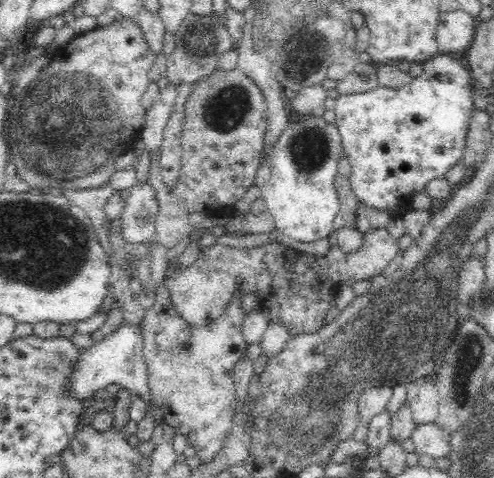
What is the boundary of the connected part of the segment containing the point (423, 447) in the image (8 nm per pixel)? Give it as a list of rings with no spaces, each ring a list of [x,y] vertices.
[[[436,422],[416,425],[411,438],[415,451],[420,455],[428,455],[433,460],[447,458],[451,451],[451,433]]]

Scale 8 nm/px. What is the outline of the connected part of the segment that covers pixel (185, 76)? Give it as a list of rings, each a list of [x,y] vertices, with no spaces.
[[[190,12],[180,24],[180,28],[173,33],[175,36],[174,50],[166,55],[167,67],[166,77],[169,84],[180,86],[182,84],[190,85],[192,82],[201,81],[202,78],[208,77],[215,72],[224,52],[232,49],[232,38],[224,26],[218,23],[213,14],[208,16],[196,16]]]

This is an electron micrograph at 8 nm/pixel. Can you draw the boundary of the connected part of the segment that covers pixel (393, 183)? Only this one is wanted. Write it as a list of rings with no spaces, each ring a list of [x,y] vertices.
[[[438,53],[422,63],[424,70],[422,74],[414,78],[409,84],[406,84],[406,86],[402,86],[398,89],[389,88],[388,86],[379,86],[367,92],[341,95],[335,100],[335,108],[333,110],[336,113],[335,126],[339,129],[338,132],[342,140],[343,152],[348,158],[348,161],[350,161],[351,175],[349,181],[351,189],[354,191],[356,198],[368,208],[376,208],[383,212],[389,212],[400,206],[408,205],[408,196],[420,194],[420,192],[425,190],[426,184],[428,184],[430,180],[444,178],[450,168],[463,161],[463,153],[465,152],[467,142],[466,132],[469,130],[470,120],[475,110],[473,88],[476,89],[477,86],[469,70],[464,67],[464,64],[462,64],[458,58],[454,58],[450,53]]]

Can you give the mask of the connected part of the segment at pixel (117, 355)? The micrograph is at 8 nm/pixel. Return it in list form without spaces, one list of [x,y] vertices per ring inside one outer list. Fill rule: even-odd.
[[[122,322],[120,328],[116,328],[110,336],[107,336],[91,347],[83,350],[84,354],[78,358],[78,364],[74,364],[71,373],[69,374],[69,381],[63,388],[67,392],[67,396],[75,398],[76,400],[86,400],[91,398],[94,392],[106,388],[108,384],[119,384],[129,390],[132,395],[138,395],[146,401],[146,416],[137,422],[137,437],[142,442],[148,442],[152,431],[156,428],[154,417],[149,411],[151,404],[151,394],[148,386],[148,375],[146,359],[144,359],[143,338],[141,333],[141,322],[138,326],[131,326],[127,322]]]

